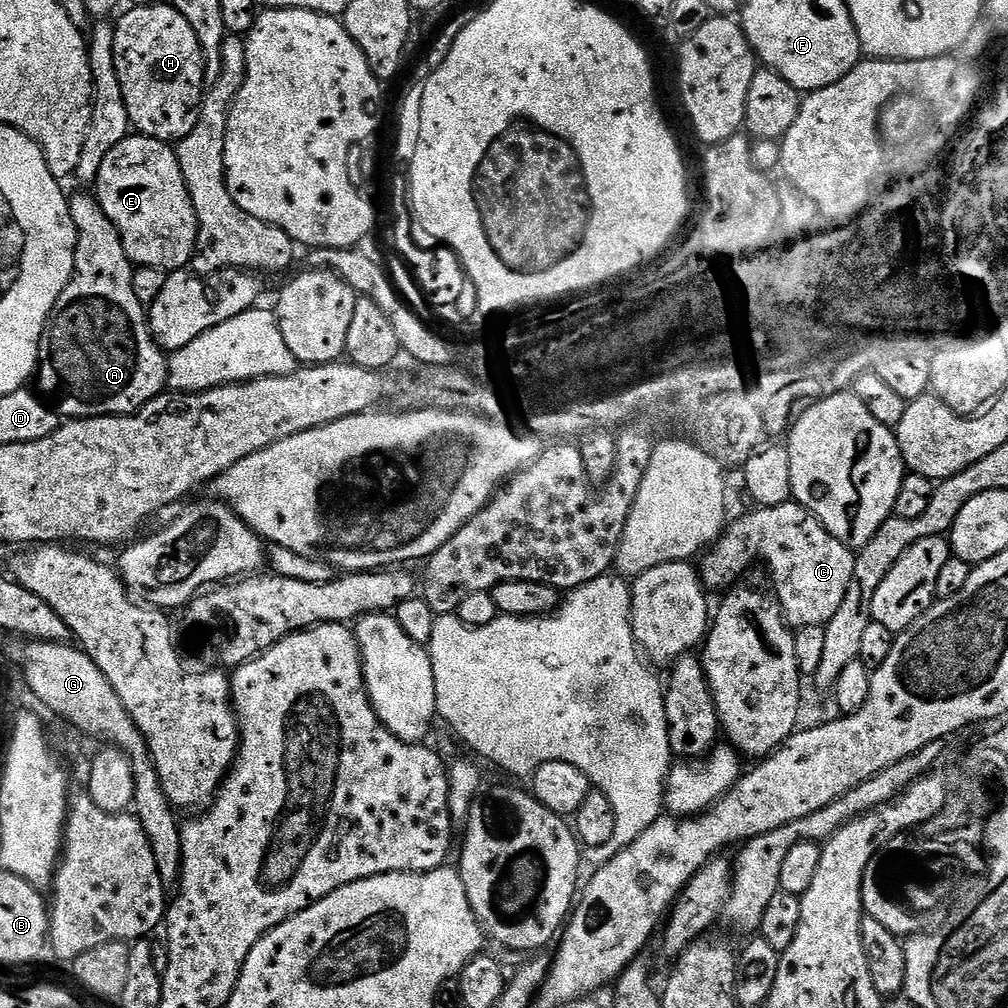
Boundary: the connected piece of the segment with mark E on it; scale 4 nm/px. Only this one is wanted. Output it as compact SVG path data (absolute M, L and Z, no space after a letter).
M129 134L106 154L106 162L96 175L94 195L106 218L116 224L133 265L158 266L169 274L191 265L200 227L171 143Z

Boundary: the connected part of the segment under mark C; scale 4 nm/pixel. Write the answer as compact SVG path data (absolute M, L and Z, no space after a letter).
M795 502L745 511L733 524L731 521L725 527L720 539L711 545L703 556L704 565L699 565L698 571L705 589L708 590L731 589L749 571L747 568L756 559L760 559L768 567L766 572L774 585L774 595L793 629L826 625L830 622L830 618L834 618L834 614L838 614L838 606L842 606L842 598L846 598L846 590L850 590L850 578L854 578L856 561L856 552L853 549L838 542L838 538L830 535L822 526L822 522L818 522L813 512L806 511L801 504Z

